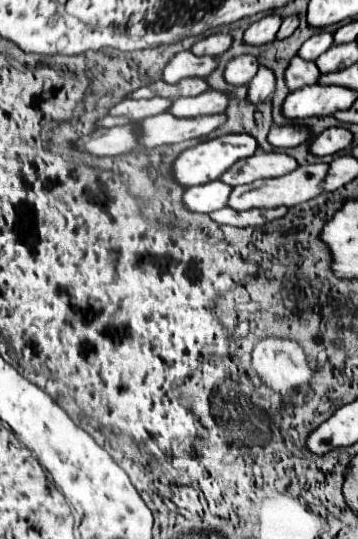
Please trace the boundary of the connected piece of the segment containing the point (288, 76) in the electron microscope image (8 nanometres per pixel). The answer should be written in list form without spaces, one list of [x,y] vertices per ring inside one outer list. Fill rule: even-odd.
[[[293,57],[285,71],[285,81],[287,81],[287,87],[291,91],[295,91],[299,87],[317,83],[319,75],[321,73],[319,73],[319,67],[315,65],[315,61],[305,61],[301,57]]]

